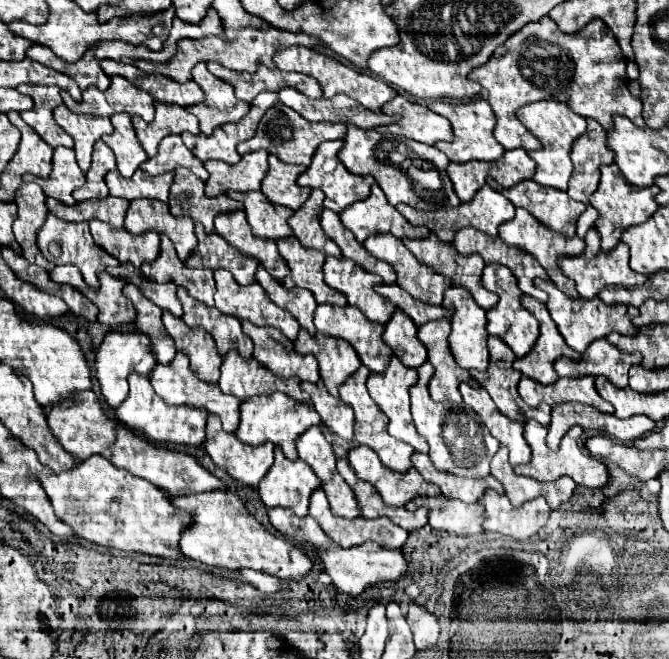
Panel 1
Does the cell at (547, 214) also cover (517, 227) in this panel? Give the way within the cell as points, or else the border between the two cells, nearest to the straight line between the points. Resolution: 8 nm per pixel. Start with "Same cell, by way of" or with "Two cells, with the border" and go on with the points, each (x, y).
Two cells, with the border (515, 208), (527, 210), (536, 220), (539, 220), (539, 223), (544, 224), (546, 228), (565, 236)

